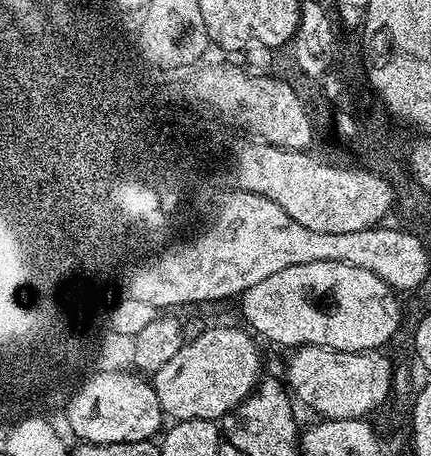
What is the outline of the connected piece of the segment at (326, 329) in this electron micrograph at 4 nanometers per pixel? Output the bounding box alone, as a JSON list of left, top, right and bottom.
[239,261,399,351]

